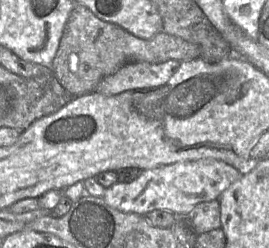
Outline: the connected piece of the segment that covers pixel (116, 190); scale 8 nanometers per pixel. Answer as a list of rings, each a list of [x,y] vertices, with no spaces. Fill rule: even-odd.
[[[216,159],[178,162],[159,168],[142,170],[137,179],[130,183],[116,183],[106,188],[102,199],[110,207],[125,213],[147,215],[153,210],[167,210],[178,217],[185,217],[197,204],[218,200],[221,193],[243,174],[235,167]]]

